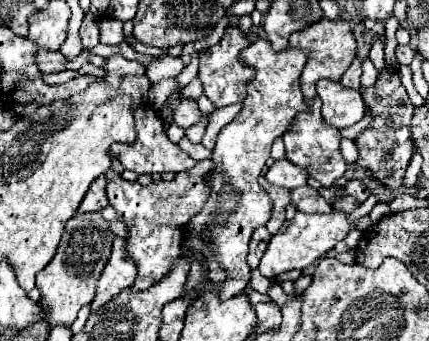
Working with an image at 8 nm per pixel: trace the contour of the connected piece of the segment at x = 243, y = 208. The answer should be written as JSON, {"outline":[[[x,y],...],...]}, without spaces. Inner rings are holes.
{"outline":[[[257,36],[253,44],[249,44],[241,52],[241,60],[255,66],[255,80],[247,84],[247,98],[243,100],[243,108],[233,122],[221,128],[217,136],[217,144],[213,150],[215,170],[209,176],[211,196],[203,210],[191,218],[187,224],[189,230],[201,234],[209,250],[217,256],[217,260],[225,266],[229,278],[221,284],[221,298],[233,298],[243,292],[249,284],[249,242],[251,234],[257,226],[265,226],[271,218],[273,200],[267,192],[261,190],[257,178],[269,158],[271,146],[275,138],[283,136],[295,122],[299,112],[307,112],[309,106],[301,94],[299,78],[307,64],[307,50],[287,48],[275,52],[271,44]],[[233,186],[233,188],[225,188]]]}

